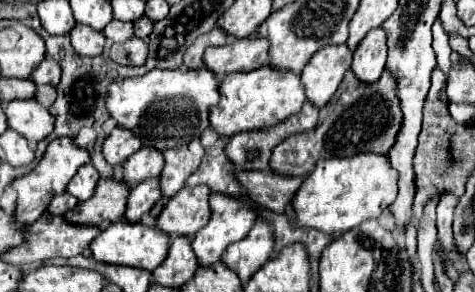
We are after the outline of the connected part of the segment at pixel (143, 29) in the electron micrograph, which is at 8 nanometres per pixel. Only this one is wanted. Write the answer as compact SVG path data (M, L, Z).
M141 16L137 22L135 22L135 36L137 38L147 38L149 34L151 34L151 30L153 30L153 22L147 18L147 16Z

